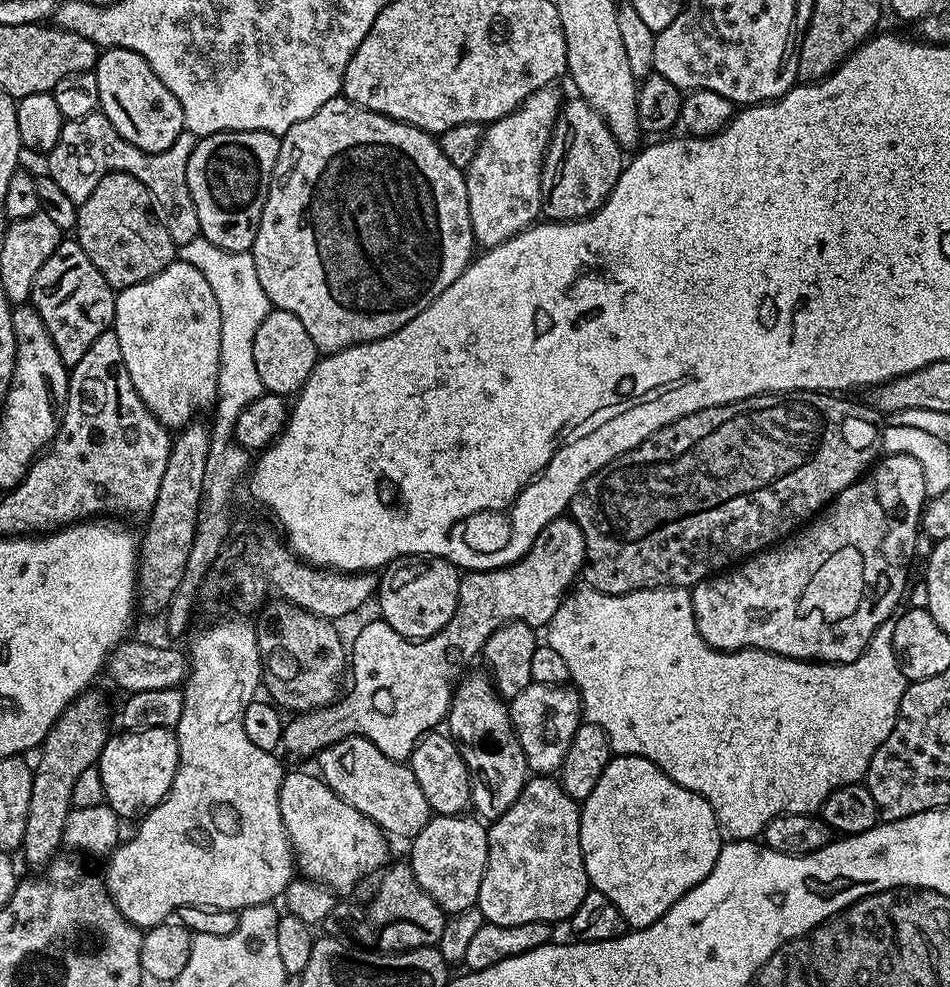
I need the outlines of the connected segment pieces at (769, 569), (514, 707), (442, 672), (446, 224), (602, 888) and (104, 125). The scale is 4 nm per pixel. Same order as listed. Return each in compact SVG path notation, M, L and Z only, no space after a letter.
M888 454L883 458L884 461L881 459L855 484L846 486L846 490L839 492L819 515L809 519L795 534L785 536L783 540L773 544L771 548L765 548L763 552L755 553L739 561L735 566L729 567L719 574L709 576L707 580L700 581L691 589L692 609L696 625L702 638L711 648L717 650L758 648L761 652L772 652L776 656L786 656L790 660L807 660L826 664L850 664L863 654L864 647L870 642L876 629L882 624L889 623L890 617L897 611L896 603L900 599L902 601L905 599L906 589L910 584L908 563L911 562L912 555L916 552L918 521L921 519L922 509L926 503L923 470L920 468L919 462L914 457L903 455Z
M535 682L510 700L510 715L520 739L529 769L536 774L552 774L563 765L572 746L572 737L582 723L582 696L575 687Z
M551 520L522 559L491 572L468 570L461 575L458 606L444 629L428 637L426 646L406 646L404 637L384 619L370 621L357 634L352 648L356 692L348 692L346 699L369 713L385 704L384 712L374 716L374 728L392 732L388 736L389 745L381 745L383 752L391 755L392 748L405 748L408 754L415 752L416 732L420 738L427 737L432 724L449 715L454 699L453 685L448 685L452 675L479 652L483 653L494 630L504 624L525 620L533 626L547 626L566 593L577 583L584 562L584 535L575 520Z
M339 95L326 102L322 110L310 114L310 118L290 126L290 130L280 137L278 158L274 162L266 202L262 206L262 218L258 222L258 234L252 243L251 253L254 266L258 270L258 282L262 282L262 290L266 290L269 305L281 312L294 314L294 318L298 318L298 322L306 326L306 334L310 334L321 353L341 352L355 347L356 344L368 344L371 340L381 340L394 335L398 329L406 326L406 322L422 314L422 310L426 310L430 302L440 297L442 290L449 288L463 274L473 259L472 248L474 249L474 241L472 223L468 217L464 172L455 168L442 154L433 133L366 110Z
M619 754L609 760L602 778L598 778L594 790L582 802L580 841L589 885L618 906L632 930L649 928L667 914L674 902L698 886L714 870L722 847L720 824L706 798L671 780L654 762L641 756Z
M97 110L86 114L86 118L64 121L62 134L58 134L58 142L52 147L51 152L47 153L48 168L46 168L46 172L62 189L62 194L66 194L66 198L70 198L70 202L74 202L78 206L82 202L86 202L86 198L90 198L90 194L94 194L94 186L98 186L98 182L102 182L102 178L106 178L106 174L125 172L138 178L138 182L142 182L142 186L146 186L146 190L152 195L160 221L166 226L173 244L179 246L188 244L200 236L198 210L194 210L194 198L190 198L190 186L186 182L186 166L190 162L190 154L194 150L197 139L198 137L194 133L185 130L166 150L143 152L138 146L126 142L126 138L122 138L122 134L118 134L118 130L114 130L110 118L106 118L103 112Z

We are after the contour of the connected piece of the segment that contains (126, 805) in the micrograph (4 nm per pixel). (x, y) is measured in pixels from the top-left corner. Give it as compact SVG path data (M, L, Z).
M142 728L121 733L121 736L113 735L101 750L98 771L108 807L121 818L139 817L149 808L161 804L171 790L176 768L180 765L180 751L175 731L166 728Z

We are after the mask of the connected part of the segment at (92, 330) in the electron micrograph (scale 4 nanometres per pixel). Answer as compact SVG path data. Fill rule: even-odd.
M62 242L56 247L54 254L50 254L50 258L46 258L42 270L38 270L38 274L34 278L30 304L41 316L42 322L52 330L52 335L56 336L56 343L60 345L60 348L55 355L58 357L59 363L61 360L61 365L71 366L82 362L82 354L86 354L90 350L92 337L107 332L113 327L116 295L117 293L108 285L104 275L96 269L94 262L90 262L86 250L82 250L80 243L72 242L72 245L67 248L67 243Z

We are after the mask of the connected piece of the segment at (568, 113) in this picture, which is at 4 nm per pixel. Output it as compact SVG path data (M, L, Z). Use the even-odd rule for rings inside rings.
M573 98L563 105L552 133L552 142L544 154L544 169L540 175L540 206L543 215L552 222L573 222L584 220L608 201L620 173L624 171L625 157L620 157L621 147L610 134L605 122L587 101Z

